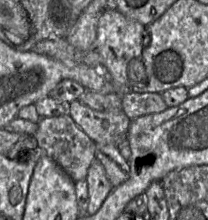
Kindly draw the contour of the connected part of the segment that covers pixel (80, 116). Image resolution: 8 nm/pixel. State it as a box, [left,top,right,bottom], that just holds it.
[69,100,131,146]

